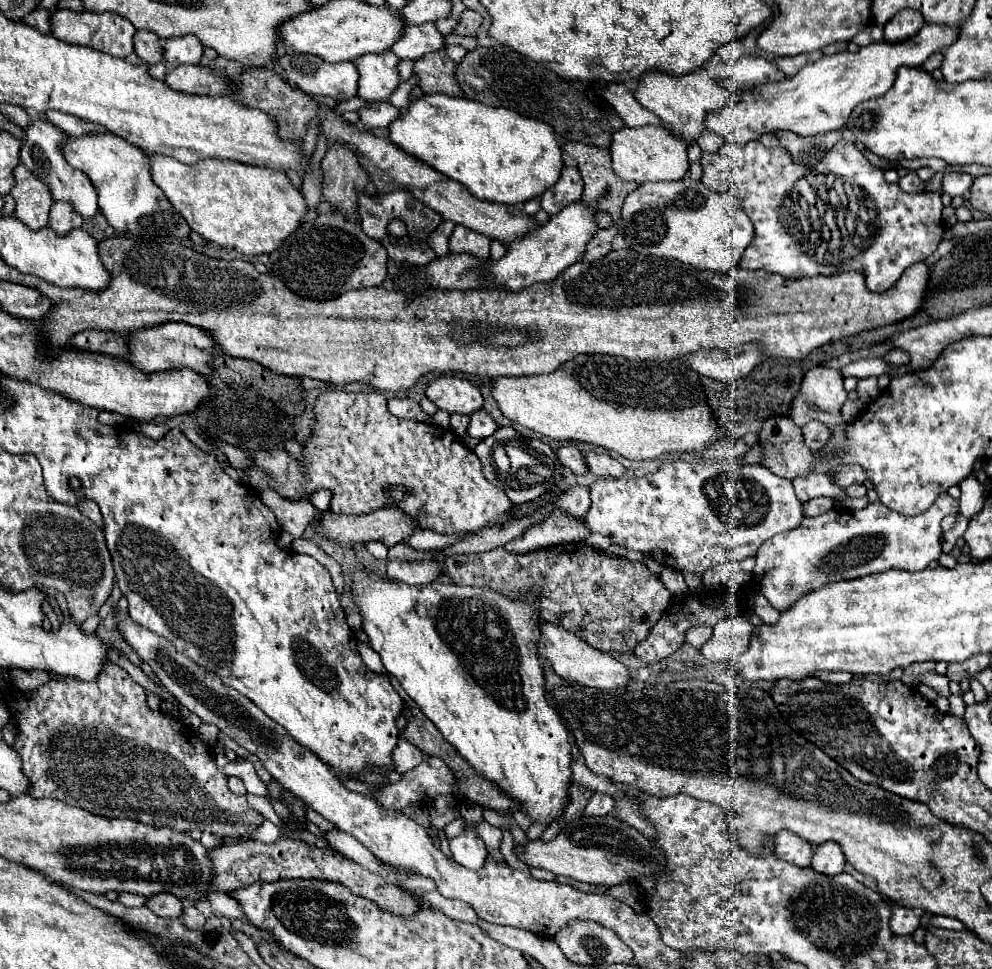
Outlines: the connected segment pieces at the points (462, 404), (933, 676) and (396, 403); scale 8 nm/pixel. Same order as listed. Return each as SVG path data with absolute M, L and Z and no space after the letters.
M458 376L436 378L426 388L426 396L448 414L472 414L484 404L480 390L470 380Z
M926 672L920 676L920 682L922 684L928 684L932 686L938 694L942 696L950 696L950 688L948 688L948 678L942 676L942 674L936 674L936 672Z
M392 398L388 402L388 408L390 408L390 412L394 416L406 418L406 420L416 420L416 422L430 422L430 416L426 412L422 412L422 408L418 406L418 402L414 402L410 398L404 398L404 400Z

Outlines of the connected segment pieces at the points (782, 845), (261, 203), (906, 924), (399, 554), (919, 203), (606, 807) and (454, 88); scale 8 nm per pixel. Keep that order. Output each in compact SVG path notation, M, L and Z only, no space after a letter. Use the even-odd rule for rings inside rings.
M780 830L776 834L776 856L796 866L810 866L812 846L806 840L800 840L794 832Z
M152 154L150 156L150 168L152 178L156 186L166 194L166 198L174 204L178 212L186 218L190 228L198 234L202 234L208 242L214 242L222 248L234 248L246 256L258 256L258 254L272 254L276 248L284 244L284 240L304 224L304 218L308 214L306 200L298 188L292 186L290 178L284 172L274 172L268 168L258 166L246 166L230 160L202 160L194 166L182 164L174 158Z
M906 906L894 908L890 918L890 928L894 934L912 934L918 926L920 926L920 916L916 916L912 908Z
M398 544L388 550L388 560L434 560L430 554L418 552L408 544Z
M840 140L834 144L834 148L822 158L822 162L816 166L816 168L804 168L804 166L796 166L786 148L778 146L778 148L764 148L762 144L758 142L748 142L746 146L736 146L736 144L724 144L718 152L710 154L710 152L704 152L702 158L700 158L700 164L704 168L704 176L702 176L702 182L708 190L712 192L718 192L718 194L726 194L726 192L734 192L746 212L746 216L752 220L754 224L754 240L750 242L750 246L744 250L742 254L742 260L740 260L740 266L746 268L746 270L768 270L772 274L780 274L784 278L804 278L804 276L832 276L836 272L850 272L850 270L862 270L864 276L866 276L866 282L868 282L868 288L872 292L886 292L888 288L892 288L900 276L904 274L904 270L916 262L922 262L926 260L936 248L938 244L942 242L942 236L944 236L944 226L942 226L942 210L944 210L944 204L942 204L942 194L940 192L918 192L918 194L906 194L900 190L898 184L888 184L882 176L882 170L872 166L864 154L854 146L854 142L846 142L846 140ZM844 240L850 240L852 244L852 252L854 252L854 258L848 256L846 262L842 262L842 252L844 252Z
M594 794L590 798L584 814L586 816L604 816L614 810L614 804L616 804L616 800L610 794Z
M432 52L416 60L414 70L420 78L420 88L424 94L448 94L462 96L460 86L454 78L456 64L446 56L446 52Z

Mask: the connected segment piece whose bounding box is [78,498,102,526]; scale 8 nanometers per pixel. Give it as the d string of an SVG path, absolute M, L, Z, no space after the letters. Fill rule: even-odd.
M80 498L80 500L78 500L78 510L80 510L84 516L88 516L90 520L94 520L98 526L102 526L102 514L100 514L100 508L98 508L92 500Z

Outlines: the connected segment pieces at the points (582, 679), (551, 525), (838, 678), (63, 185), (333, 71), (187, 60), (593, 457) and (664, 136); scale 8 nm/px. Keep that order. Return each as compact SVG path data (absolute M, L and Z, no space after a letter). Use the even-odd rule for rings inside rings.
M542 622L542 638L538 642L538 652L542 658L546 658L552 664L558 676L562 676L568 682L584 684L586 688L600 688L604 692L604 690L628 686L632 680L630 670L622 662L588 646L584 640L580 640L578 636L566 632L562 626L556 626L556 624Z
M554 510L550 518L542 524L530 528L522 538L508 542L504 548L514 554L524 554L530 550L540 550L552 544L566 544L566 542L582 542L588 538L588 530L574 520L570 514L562 510Z
M816 672L814 676L818 676L820 680L826 680L830 684L848 684L854 676L846 674L846 672Z
M38 120L38 122L32 122L26 130L26 138L24 138L24 146L20 150L20 160L22 164L32 170L40 180L44 180L46 184L50 184L52 188L52 198L54 200L66 200L66 202L72 202L76 212L80 212L84 218L90 218L98 212L98 204L96 204L96 190L90 182L88 176L84 176L84 172L78 172L76 168L72 168L66 160L64 160L64 154L60 152L60 144L64 144L66 140L66 134L56 128L54 124L50 122L44 122L44 120Z
M286 52L280 56L280 66L286 72L286 80L294 86L298 86L302 92L308 92L310 96L330 96L338 102L350 100L356 96L356 84L360 74L356 72L356 66L352 62L340 62L340 64L328 64L318 56L312 54L300 54L300 52Z
M196 36L162 40L162 48L164 48L164 62L170 68L176 68L180 64L198 64L204 50L200 40L196 40Z
M586 452L584 454L584 462L586 462L586 468L588 472L600 476L600 478L622 478L626 474L626 468L610 458L608 454L598 454L598 452Z
M640 126L640 128L620 128L612 134L610 142L610 156L612 168L620 180L646 184L646 182L672 182L680 180L688 172L688 156L686 144L674 136L670 136L660 126Z

